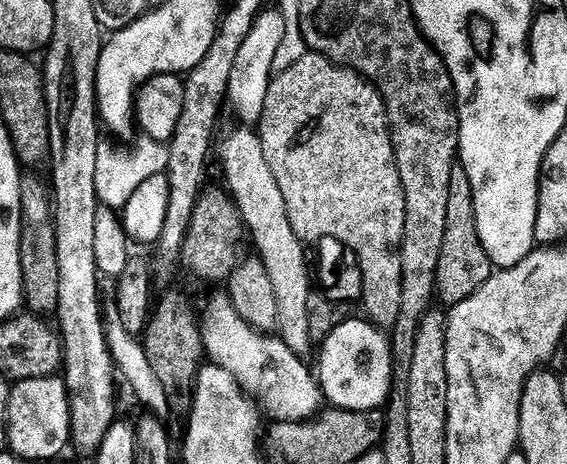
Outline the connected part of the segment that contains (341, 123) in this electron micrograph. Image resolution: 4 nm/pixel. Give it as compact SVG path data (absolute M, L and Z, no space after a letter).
M304 51L304 54L293 63L289 69L284 69L273 76L266 91L266 107L260 116L258 126L262 151L266 154L266 163L270 163L270 171L274 171L274 179L278 179L278 188L282 191L282 199L286 199L286 207L290 215L290 227L294 227L294 235L305 243L319 243L322 239L333 237L338 239L358 259L358 263L364 272L364 295L362 306L366 312L367 320L377 327L395 326L398 319L398 311L402 303L402 259L400 258L400 244L404 238L404 223L406 219L406 195L402 191L402 183L396 166L396 152L392 146L392 133L388 129L388 108L384 106L384 100L375 85L366 80L361 73L355 73L342 65L336 65L329 57L323 57L320 53Z

